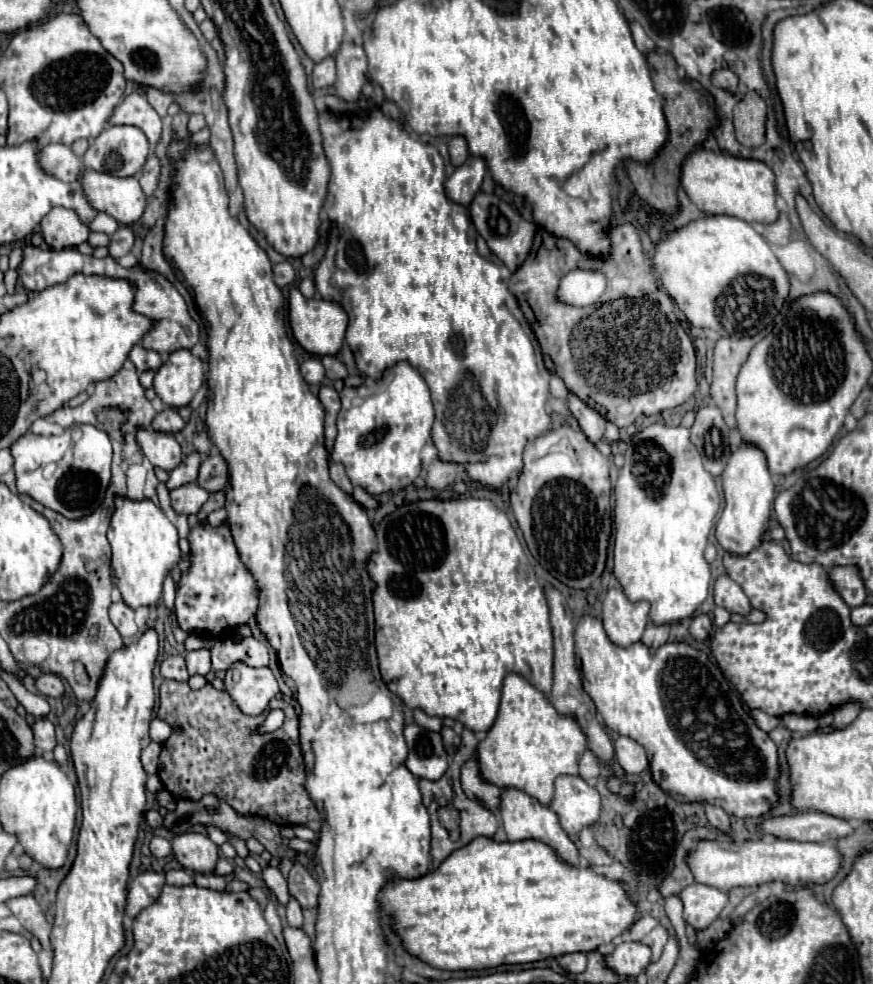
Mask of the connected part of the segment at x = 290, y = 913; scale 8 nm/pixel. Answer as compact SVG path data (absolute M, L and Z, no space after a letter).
M290 897L290 903L286 907L286 921L290 927L296 927L296 929L302 929L304 925L304 917L302 917L302 907L298 907L296 899Z

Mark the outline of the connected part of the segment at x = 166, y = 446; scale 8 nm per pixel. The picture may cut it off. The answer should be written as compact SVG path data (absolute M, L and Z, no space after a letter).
M142 429L138 431L138 445L154 467L172 471L182 463L180 445L172 435Z

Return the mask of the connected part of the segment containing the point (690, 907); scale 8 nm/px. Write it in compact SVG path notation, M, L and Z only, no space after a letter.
M698 883L686 887L678 897L684 905L684 921L692 925L696 931L710 927L728 901L726 893Z

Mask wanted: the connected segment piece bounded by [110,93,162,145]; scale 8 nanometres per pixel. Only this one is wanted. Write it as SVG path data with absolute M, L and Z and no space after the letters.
M130 93L124 97L122 103L114 109L110 123L140 127L146 133L150 145L156 145L162 137L162 119L140 93Z

